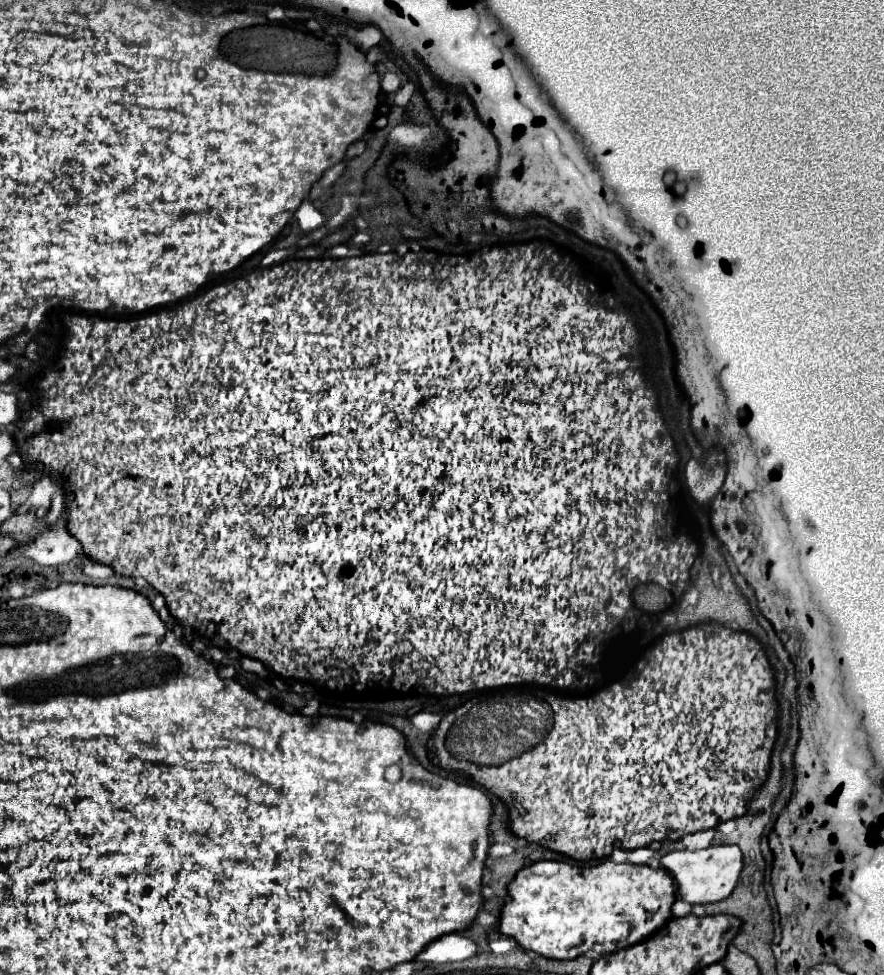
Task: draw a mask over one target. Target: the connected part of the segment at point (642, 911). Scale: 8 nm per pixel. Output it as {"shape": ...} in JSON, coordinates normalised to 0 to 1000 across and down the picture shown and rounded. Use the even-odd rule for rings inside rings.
{"shape":[[[607,883],[607,885],[585,893],[583,902],[574,908],[574,918],[576,918],[576,922],[571,924],[571,928],[567,930],[567,936],[564,936],[564,957],[583,963],[589,973],[603,975],[603,977],[619,982],[619,984],[650,984],[664,975],[675,975],[678,979],[682,979],[682,977],[693,977],[693,975],[700,975],[705,971],[712,971],[714,967],[723,967],[730,961],[739,959],[743,953],[748,953],[759,943],[759,928],[766,922],[764,920],[764,906],[761,906],[759,897],[755,897],[755,893],[736,891],[732,887],[712,887],[712,885],[698,887],[693,883],[682,883],[682,885],[669,887],[669,889],[653,889],[653,887],[644,887],[637,883]]]}

